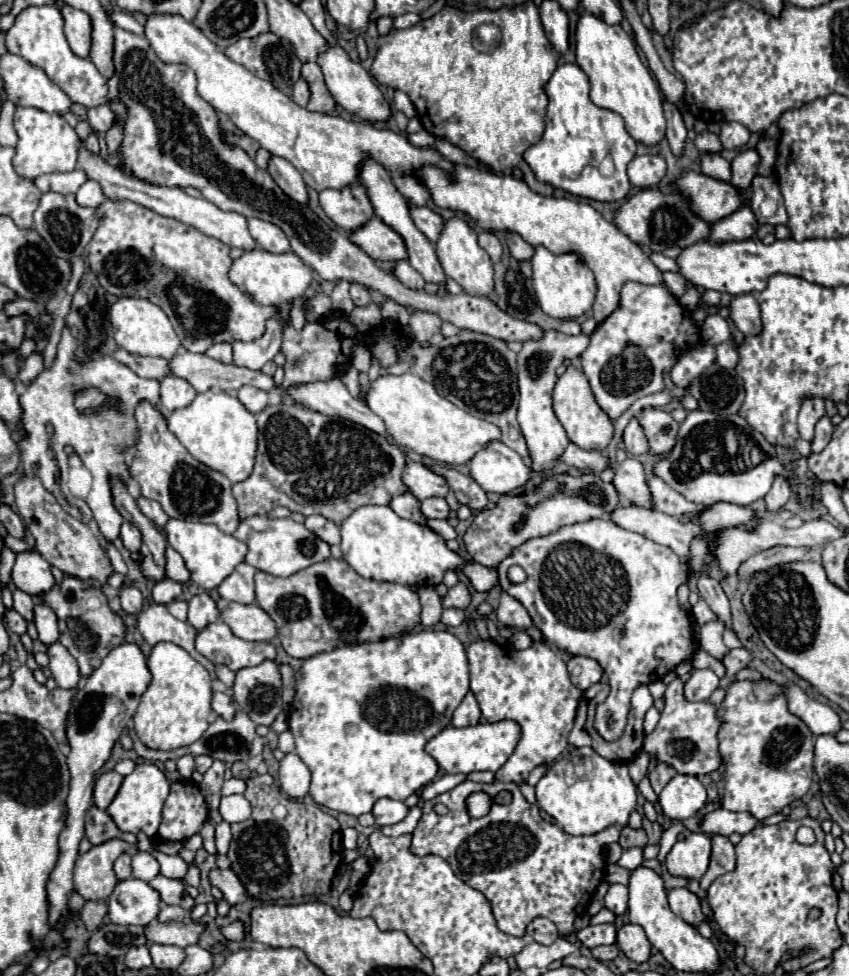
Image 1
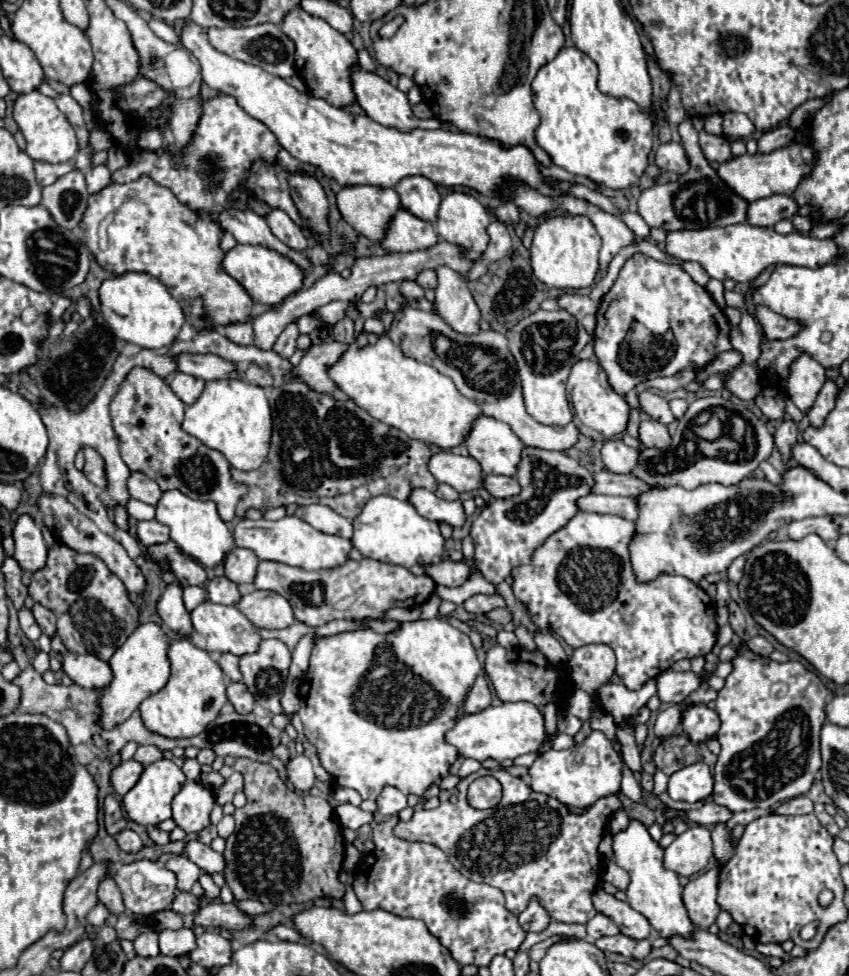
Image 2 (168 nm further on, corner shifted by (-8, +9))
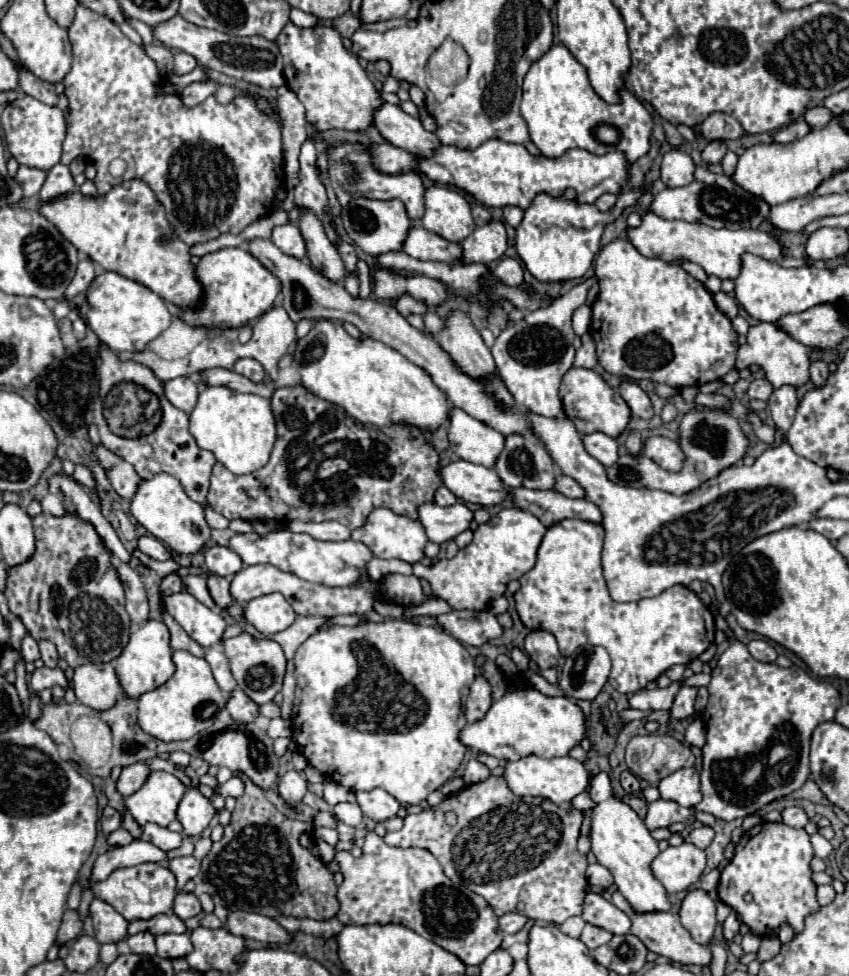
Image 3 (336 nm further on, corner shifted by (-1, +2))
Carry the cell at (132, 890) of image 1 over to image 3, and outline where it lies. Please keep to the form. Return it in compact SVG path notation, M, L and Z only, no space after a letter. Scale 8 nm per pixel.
M157 862L139 864L139 866L131 866L131 868L119 868L107 880L97 882L93 892L97 898L109 902L127 922L151 920L157 914L171 912L173 898L177 894L173 872L169 872L169 868L165 868Z

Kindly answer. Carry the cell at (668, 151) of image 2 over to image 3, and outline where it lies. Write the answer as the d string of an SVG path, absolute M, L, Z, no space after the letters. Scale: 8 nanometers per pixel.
M677 148L669 150L667 154L663 154L663 160L661 160L661 180L669 188L687 186L693 182L693 168L695 164L689 154Z

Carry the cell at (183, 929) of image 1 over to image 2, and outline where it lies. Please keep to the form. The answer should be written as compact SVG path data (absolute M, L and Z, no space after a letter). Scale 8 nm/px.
M208 903L206 907L202 907L196 913L194 919L196 925L202 925L206 929L228 929L228 931L236 931L236 929L248 929L252 927L252 917L246 915L244 911L238 909L236 903Z

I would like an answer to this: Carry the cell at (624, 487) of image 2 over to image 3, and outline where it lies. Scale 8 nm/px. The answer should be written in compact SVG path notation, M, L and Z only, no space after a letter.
M561 474L561 476L557 478L555 490L559 490L561 494L565 494L565 496L569 496L569 498L583 498L583 496L585 496L585 490L583 490L573 478L569 478L569 476L565 476L565 474Z

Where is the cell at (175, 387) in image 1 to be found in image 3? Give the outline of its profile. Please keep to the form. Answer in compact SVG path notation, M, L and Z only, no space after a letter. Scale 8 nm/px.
M173 378L173 380L165 382L163 386L165 386L167 400L175 408L179 408L179 410L183 410L187 414L195 408L199 390L197 390L197 384L191 378Z

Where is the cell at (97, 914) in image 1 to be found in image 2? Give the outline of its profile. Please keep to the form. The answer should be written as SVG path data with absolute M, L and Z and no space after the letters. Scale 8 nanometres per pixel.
M98 903L98 905L86 915L86 921L88 921L90 925L94 925L94 927L102 927L102 925L108 921L108 917L110 917L108 909L106 909L102 903Z

